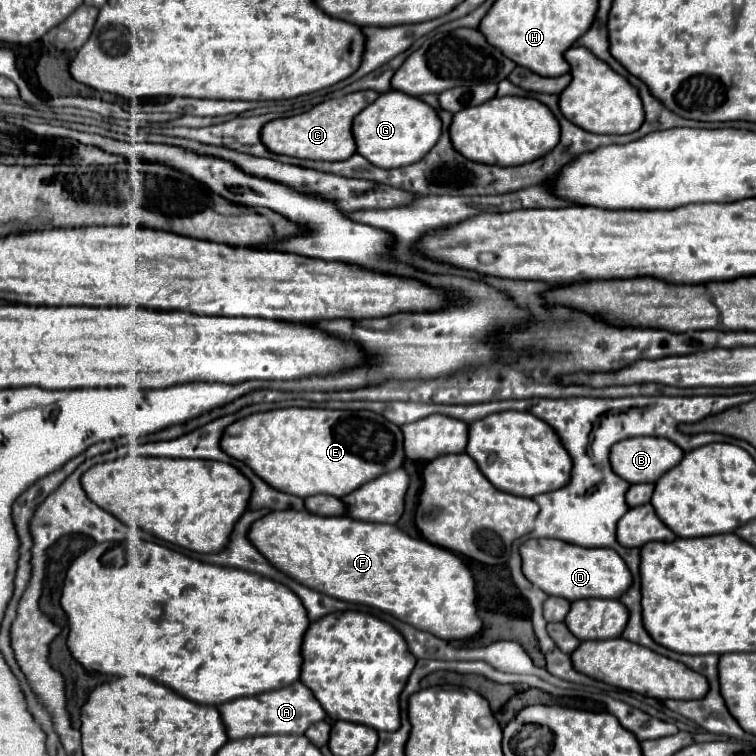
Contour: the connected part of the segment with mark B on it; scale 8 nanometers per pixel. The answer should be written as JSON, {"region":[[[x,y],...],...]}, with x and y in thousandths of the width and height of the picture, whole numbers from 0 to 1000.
{"region":[[[837,578],[808,594],[811,623],[832,639],[866,639],[903,607],[901,591],[874,578]]]}

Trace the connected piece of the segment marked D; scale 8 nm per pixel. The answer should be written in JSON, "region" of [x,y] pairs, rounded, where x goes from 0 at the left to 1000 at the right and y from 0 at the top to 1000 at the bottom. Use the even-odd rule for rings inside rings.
{"region":[[[697,713],[689,721],[689,737],[692,737],[692,758],[697,761],[697,766],[705,774],[718,779],[726,788],[747,790],[753,795],[787,790],[819,792],[837,771],[829,745],[811,726],[776,726],[776,724],[755,721],[755,718],[739,716],[739,713]]]}

